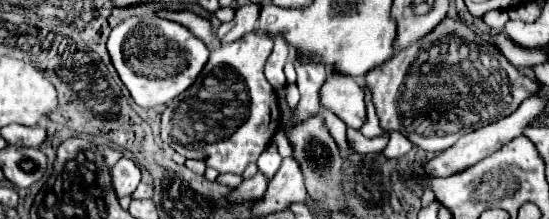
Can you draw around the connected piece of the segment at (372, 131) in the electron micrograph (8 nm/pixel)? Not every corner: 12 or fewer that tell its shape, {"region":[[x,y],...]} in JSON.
{"region":[[366,85],[366,123],[360,131],[366,137],[382,135],[378,117],[374,111],[370,89]]}

